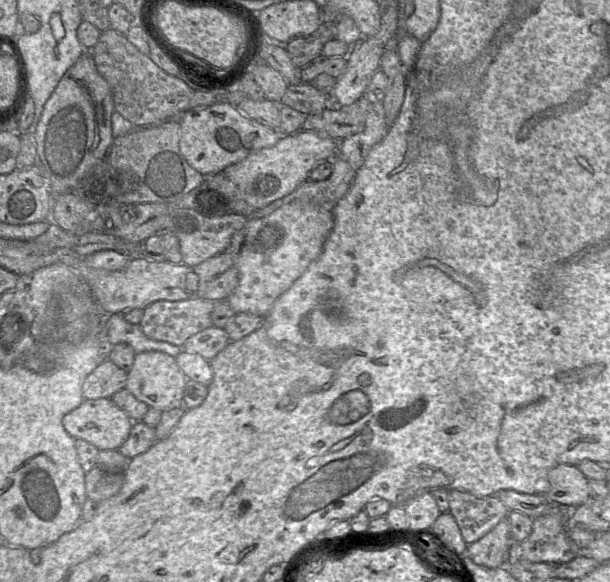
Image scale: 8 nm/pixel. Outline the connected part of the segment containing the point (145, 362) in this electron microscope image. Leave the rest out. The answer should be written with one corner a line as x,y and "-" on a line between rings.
160,351
137,353
127,374
125,389
149,407
166,411
182,405
187,378
177,365
175,357

